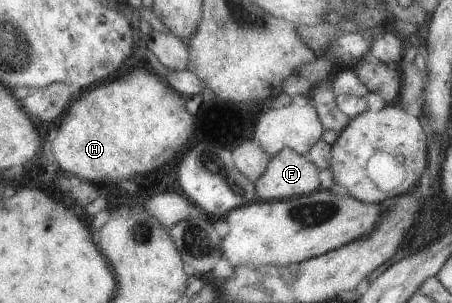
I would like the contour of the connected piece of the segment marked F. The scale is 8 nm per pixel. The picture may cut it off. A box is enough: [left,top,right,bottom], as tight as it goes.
[255,149,321,201]

